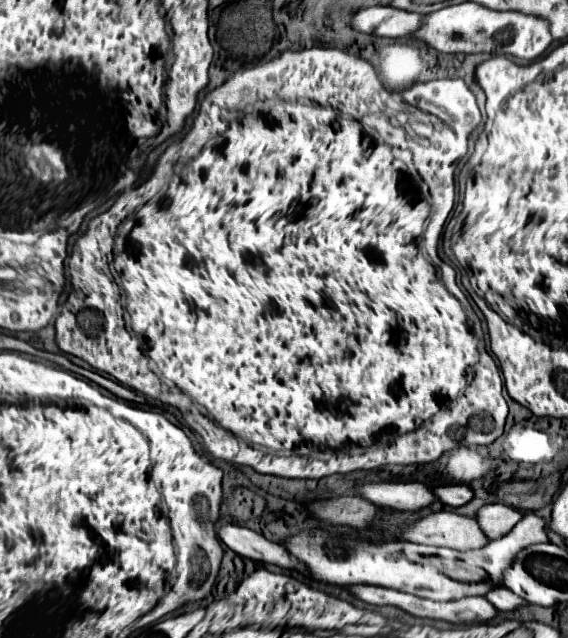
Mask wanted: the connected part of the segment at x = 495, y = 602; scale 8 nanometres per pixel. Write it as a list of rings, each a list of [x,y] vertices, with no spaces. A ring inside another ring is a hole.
[[[496,586],[496,588],[492,588],[486,596],[484,596],[494,608],[498,608],[498,610],[514,610],[514,608],[520,608],[520,606],[524,606],[526,602],[520,598],[520,596],[514,596],[514,592],[510,592],[510,590],[506,590],[506,588],[502,588],[502,586]]]

